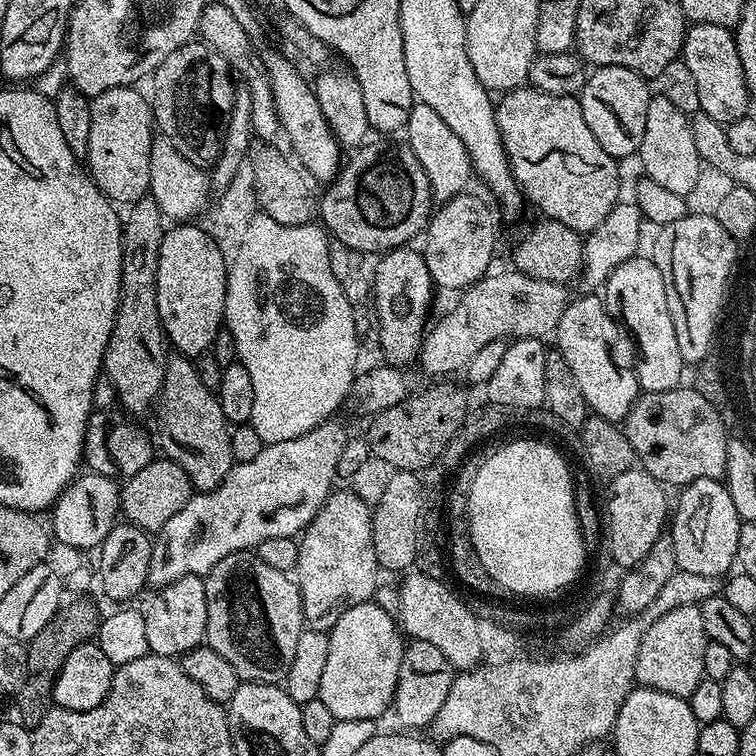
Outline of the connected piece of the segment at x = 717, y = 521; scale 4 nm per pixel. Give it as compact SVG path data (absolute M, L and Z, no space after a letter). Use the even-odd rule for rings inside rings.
M700 478L698 481L690 482L689 485L681 487L678 494L680 497L675 497L674 500L674 511L670 516L670 535L674 542L674 554L676 555L676 567L682 571L689 571L693 574L702 574L703 577L714 578L714 577L727 577L729 573L733 571L734 565L736 564L736 555L738 554L738 534L740 533L741 518L738 514L738 510L734 506L734 498L730 498L728 493L727 483L721 482L720 480L711 480L710 478Z

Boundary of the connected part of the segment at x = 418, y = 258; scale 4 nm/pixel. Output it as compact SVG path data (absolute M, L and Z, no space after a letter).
M412 246L393 248L391 252L383 253L376 264L376 279L371 295L376 300L375 323L380 323L380 338L378 337L379 351L384 351L384 356L389 365L401 366L417 359L420 354L420 345L424 343L424 334L428 320L428 307L432 304L434 285L430 278L430 270L426 270L426 262L419 251Z

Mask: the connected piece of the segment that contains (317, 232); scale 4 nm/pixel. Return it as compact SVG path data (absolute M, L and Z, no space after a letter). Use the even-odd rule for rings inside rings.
M256 214L244 227L244 234L242 250L239 251L238 258L235 258L232 264L228 265L224 324L234 336L234 344L237 347L236 359L246 366L246 374L250 374L250 383L254 386L254 414L250 421L252 428L258 430L258 438L262 438L264 445L277 444L278 442L286 442L290 438L298 438L310 429L325 423L331 417L328 415L347 398L348 392L350 396L358 375L356 359L361 359L362 356L362 340L355 330L357 313L352 304L346 300L346 294L342 292L342 287L334 278L333 271L330 270L330 250L328 249L330 237L319 223L288 226L263 214Z

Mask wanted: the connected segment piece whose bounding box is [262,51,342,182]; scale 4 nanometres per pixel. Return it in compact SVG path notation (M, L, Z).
M283 51L280 52L263 53L262 63L264 73L268 75L268 80L272 83L274 106L280 119L283 135L285 137L288 135L297 158L301 160L299 163L309 177L317 176L318 179L324 180L323 182L331 182L335 180L337 172L342 167L342 156L340 160L342 145L336 141L335 134L330 130L318 106L318 98L313 85L309 81L307 84L303 74L295 68L297 65Z

